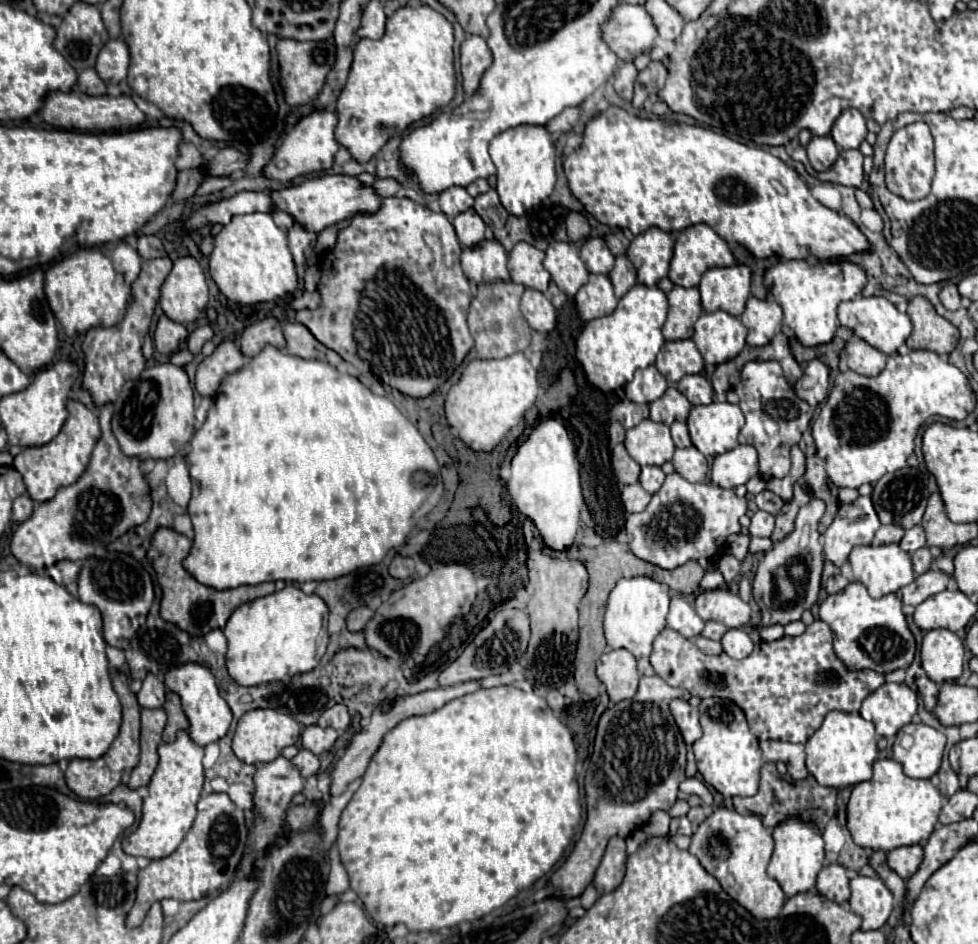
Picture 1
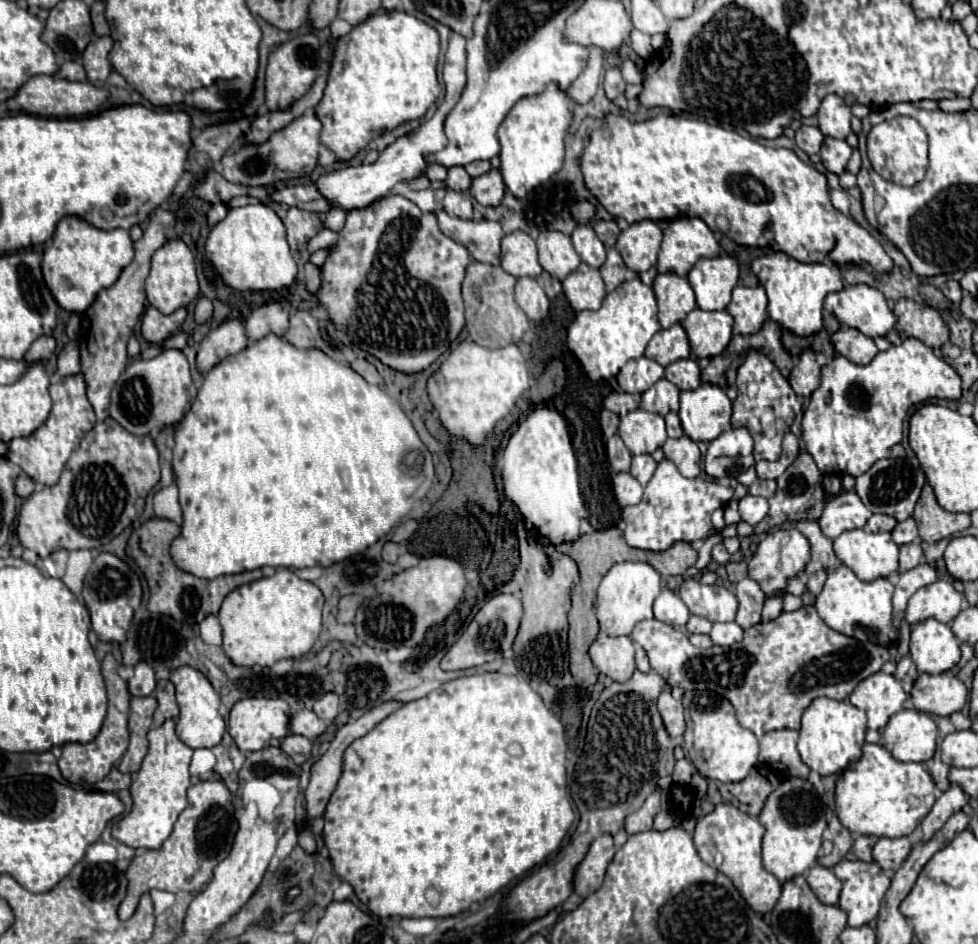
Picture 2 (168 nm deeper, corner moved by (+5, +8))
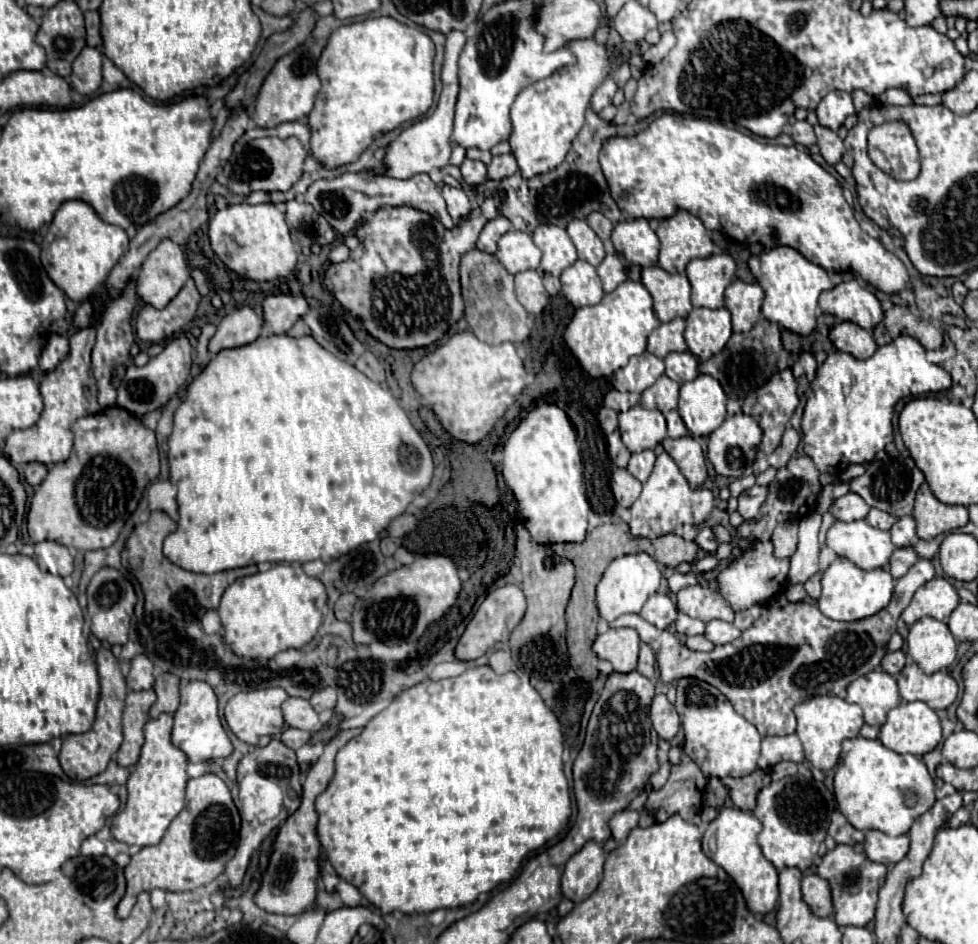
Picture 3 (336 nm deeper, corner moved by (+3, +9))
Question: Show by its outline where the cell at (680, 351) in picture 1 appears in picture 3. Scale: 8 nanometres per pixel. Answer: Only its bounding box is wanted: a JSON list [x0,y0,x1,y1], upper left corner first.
[647,318,687,358]

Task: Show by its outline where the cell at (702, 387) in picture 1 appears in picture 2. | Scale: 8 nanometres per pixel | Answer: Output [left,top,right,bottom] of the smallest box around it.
[665,359,701,389]

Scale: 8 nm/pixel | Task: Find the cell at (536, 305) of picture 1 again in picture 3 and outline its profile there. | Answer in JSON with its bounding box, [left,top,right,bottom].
[515,270,549,316]

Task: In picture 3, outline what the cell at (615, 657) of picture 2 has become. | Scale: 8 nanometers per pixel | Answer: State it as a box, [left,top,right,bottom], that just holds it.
[593,628,639,674]

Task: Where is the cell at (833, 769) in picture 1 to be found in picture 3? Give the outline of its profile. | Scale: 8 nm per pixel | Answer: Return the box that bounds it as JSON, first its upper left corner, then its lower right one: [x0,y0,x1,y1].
[795,696,863,770]

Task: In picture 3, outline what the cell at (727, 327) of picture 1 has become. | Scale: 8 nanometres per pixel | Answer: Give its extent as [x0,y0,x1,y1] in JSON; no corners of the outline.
[685,308,731,362]

